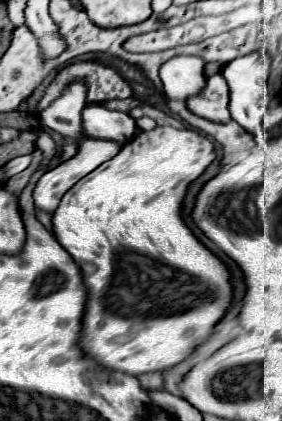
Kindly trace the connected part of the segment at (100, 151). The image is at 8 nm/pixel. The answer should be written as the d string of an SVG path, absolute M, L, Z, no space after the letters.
M100 139L80 141L80 151L74 159L46 171L38 179L33 191L36 207L48 213L54 213L68 189L72 189L82 177L86 177L96 167L116 157L120 149L122 145L116 145L112 141L100 141Z

